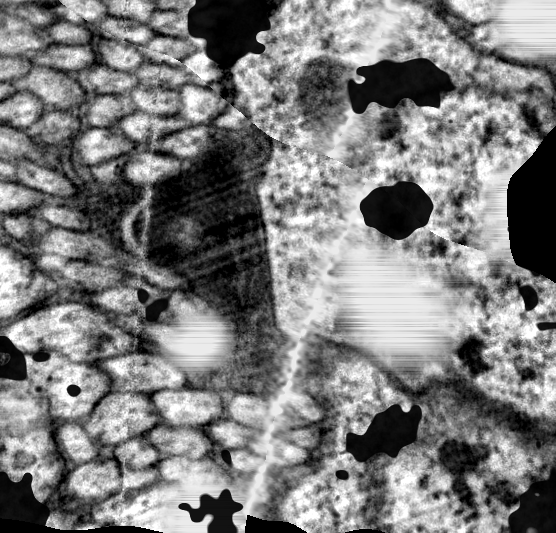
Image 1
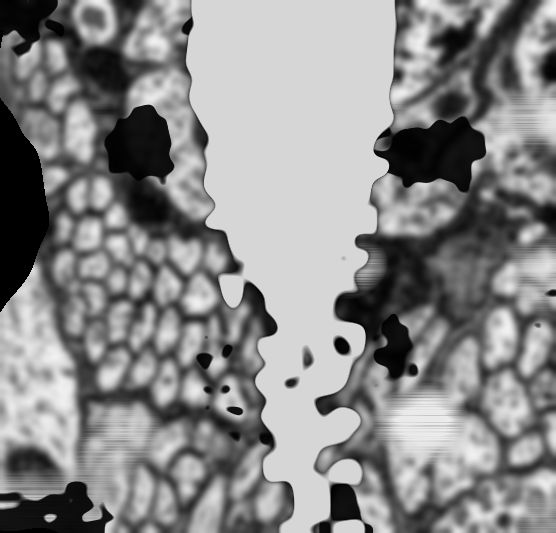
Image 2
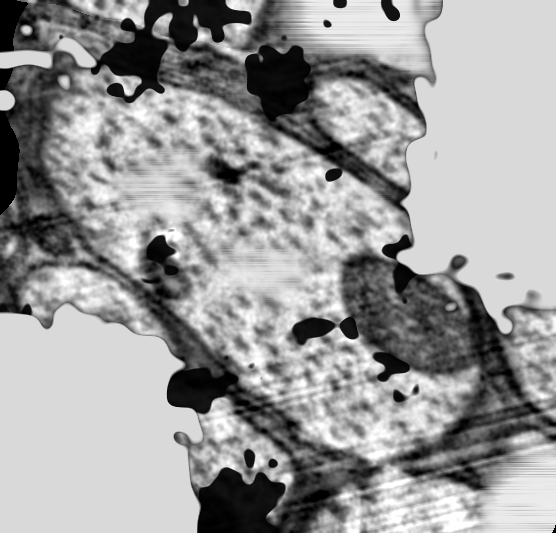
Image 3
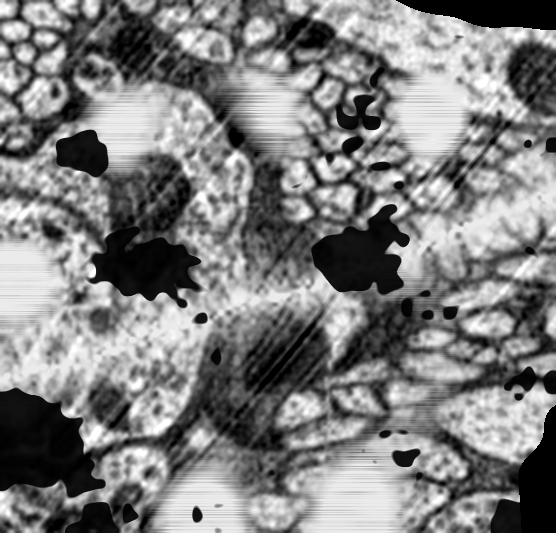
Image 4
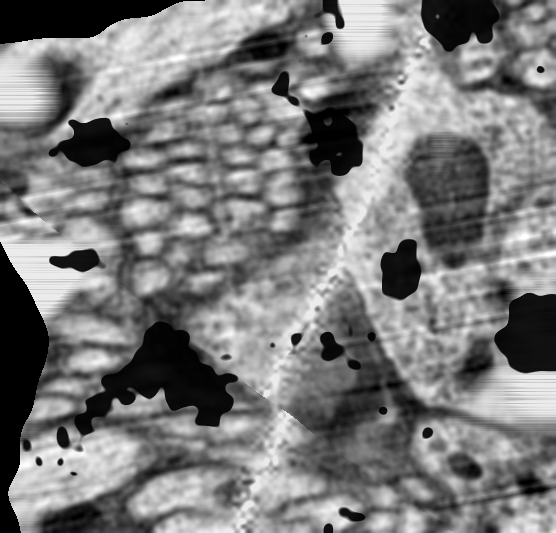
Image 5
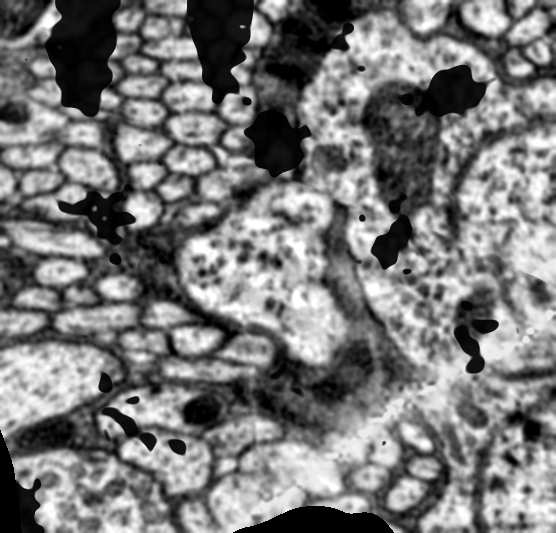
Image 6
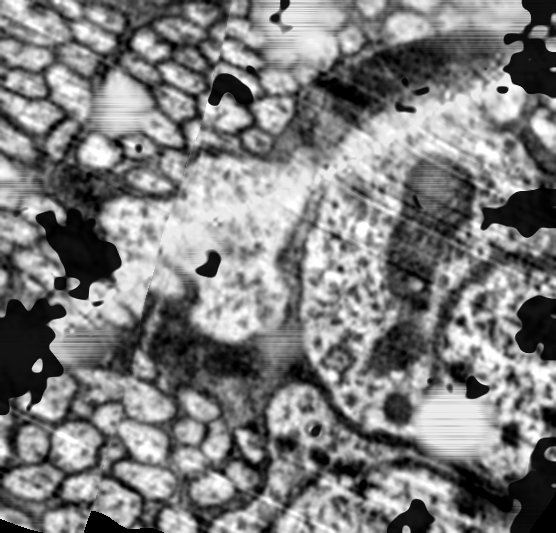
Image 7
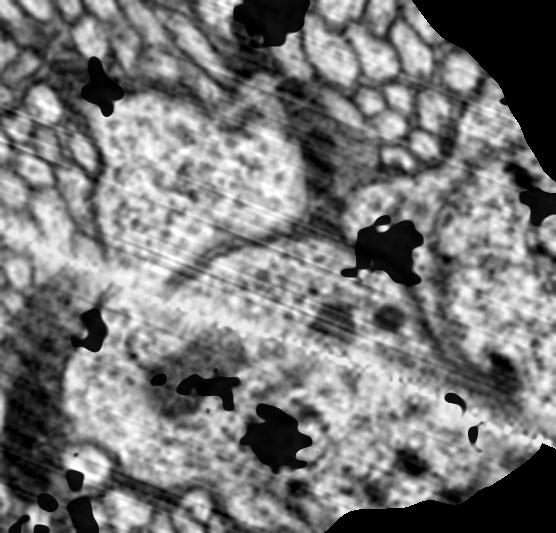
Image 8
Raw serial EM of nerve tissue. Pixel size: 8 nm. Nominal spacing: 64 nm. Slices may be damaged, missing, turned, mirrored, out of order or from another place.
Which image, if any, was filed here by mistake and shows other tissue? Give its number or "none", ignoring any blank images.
3

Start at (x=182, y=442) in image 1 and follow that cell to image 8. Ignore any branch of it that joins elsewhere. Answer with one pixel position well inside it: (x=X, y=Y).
(x=381, y=60)

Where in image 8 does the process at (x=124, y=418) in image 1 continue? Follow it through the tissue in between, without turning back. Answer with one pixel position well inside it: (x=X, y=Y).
(x=343, y=0)

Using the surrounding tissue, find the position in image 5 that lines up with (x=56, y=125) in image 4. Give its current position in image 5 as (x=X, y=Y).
(x=534, y=97)

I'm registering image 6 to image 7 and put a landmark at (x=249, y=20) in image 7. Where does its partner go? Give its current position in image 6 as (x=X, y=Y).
(x=170, y=36)

